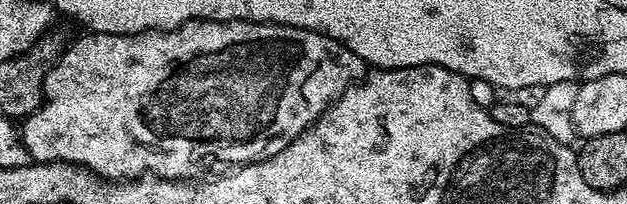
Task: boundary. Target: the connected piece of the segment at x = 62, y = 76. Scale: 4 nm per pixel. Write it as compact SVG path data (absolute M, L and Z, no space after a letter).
M195 19L192 23L184 23L180 27L175 27L169 31L157 31L155 29L150 31L143 31L137 35L98 35L95 33L84 33L81 39L76 39L73 43L69 42L65 46L60 60L55 63L48 71L48 75L44 79L44 101L40 104L40 108L27 116L23 120L22 126L19 128L18 134L20 142L28 151L29 160L37 163L77 163L80 167L85 167L88 171L93 171L95 175L101 175L104 179L113 181L127 181L129 179L139 179L145 173L149 175L156 175L159 179L187 179L189 181L195 180L203 167L212 167L215 163L232 163L228 165L243 165L245 163L257 163L260 159L269 159L274 157L282 149L286 149L286 145L290 145L297 139L308 127L311 127L321 115L324 110L335 101L339 99L343 91L347 91L353 83L365 78L366 64L363 59L359 59L356 54L350 50L345 43L340 43L336 39L326 37L317 31L307 31L301 27L279 27L277 23L253 23L247 19L235 19L229 23L222 21L214 21L213 19Z

